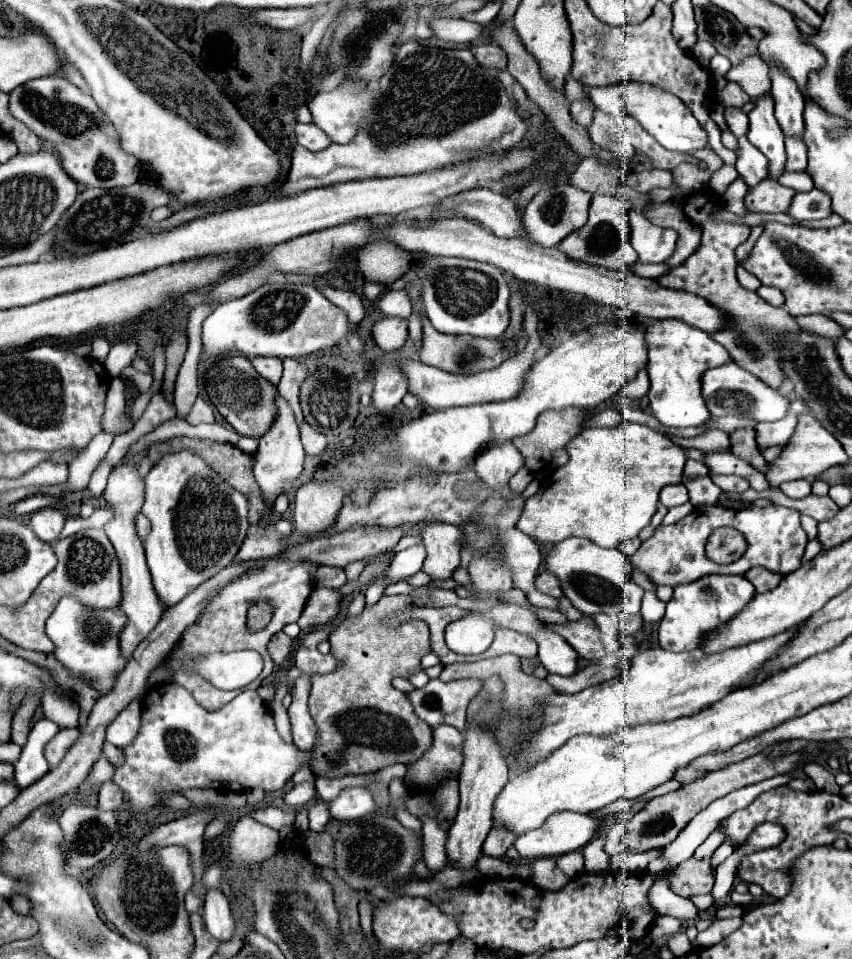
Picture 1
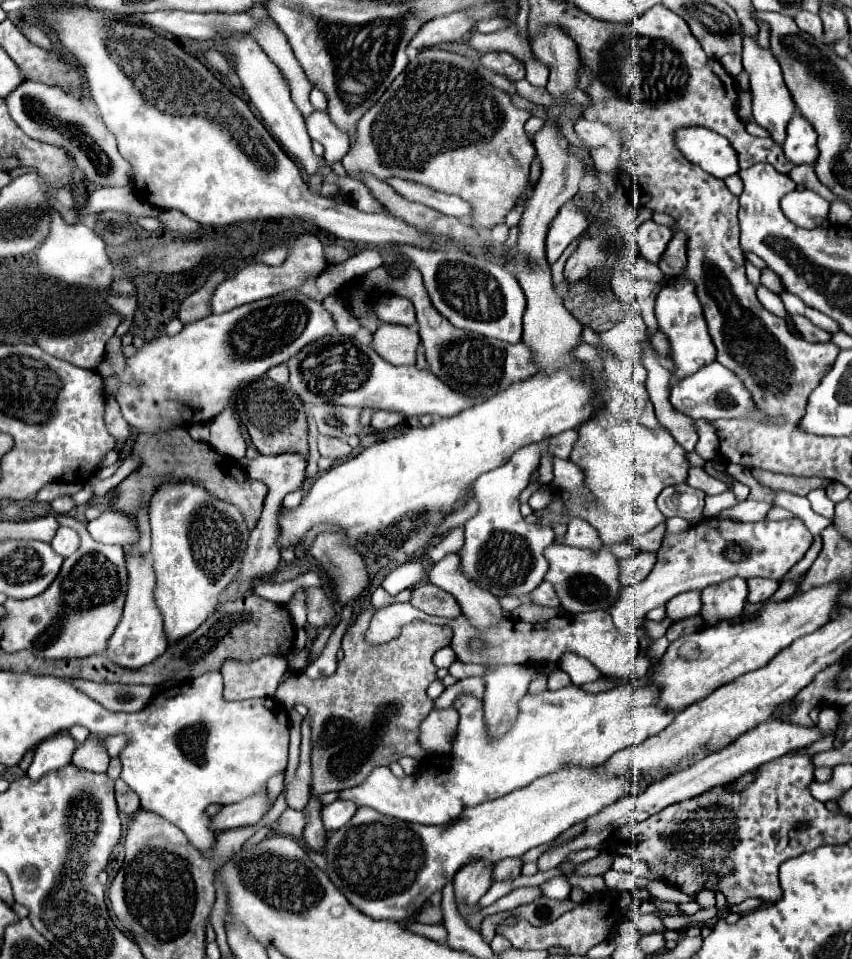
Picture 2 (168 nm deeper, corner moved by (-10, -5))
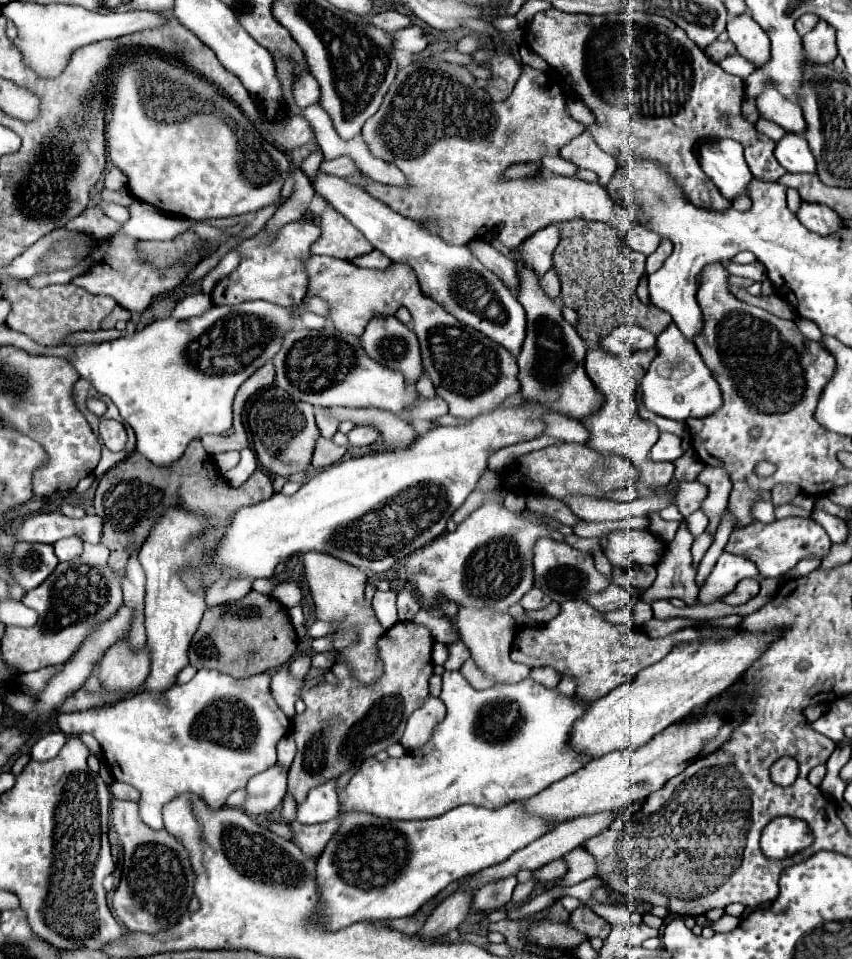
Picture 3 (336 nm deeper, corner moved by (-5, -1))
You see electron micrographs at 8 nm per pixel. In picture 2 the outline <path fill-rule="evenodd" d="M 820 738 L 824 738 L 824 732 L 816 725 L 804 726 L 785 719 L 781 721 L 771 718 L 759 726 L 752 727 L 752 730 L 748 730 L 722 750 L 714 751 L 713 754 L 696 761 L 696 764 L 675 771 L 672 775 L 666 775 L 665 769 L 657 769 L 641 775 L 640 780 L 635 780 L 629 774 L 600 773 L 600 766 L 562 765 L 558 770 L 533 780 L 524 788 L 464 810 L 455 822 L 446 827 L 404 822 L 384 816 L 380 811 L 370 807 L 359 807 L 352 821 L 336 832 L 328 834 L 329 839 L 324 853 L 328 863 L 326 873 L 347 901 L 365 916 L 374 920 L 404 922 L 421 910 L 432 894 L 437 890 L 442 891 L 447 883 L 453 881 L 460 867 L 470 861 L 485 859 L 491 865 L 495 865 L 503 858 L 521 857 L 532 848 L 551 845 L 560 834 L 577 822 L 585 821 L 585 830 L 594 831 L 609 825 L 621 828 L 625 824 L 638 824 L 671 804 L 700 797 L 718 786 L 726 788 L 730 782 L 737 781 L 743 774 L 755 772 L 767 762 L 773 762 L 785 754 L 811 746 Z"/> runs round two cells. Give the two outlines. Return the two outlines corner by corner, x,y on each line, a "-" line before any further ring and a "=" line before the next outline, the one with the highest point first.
771,718
767,722
760,723
759,726
752,727
752,730
748,730
722,750
714,751
713,754
696,761
696,764
675,771
672,775
666,775
663,780
654,782
647,790
627,794
624,799
617,800
611,806
606,806
598,814
593,814
585,820
585,830
597,831
609,825
621,828
625,824
638,824
671,804
700,797
718,786
726,788
730,782
737,781
743,774
755,772
767,762
773,762
776,758
784,757
785,754
811,746
820,738
824,738
824,732
816,725
804,726
788,722
785,719
781,721
=
562,765
558,770
533,780
524,788
464,810
455,822
451,822
446,827
404,822
384,816
380,811
370,807
359,807
352,821
336,832
328,834
329,839
324,853
328,863
327,876
344,894
347,901
365,916
374,920
404,922
421,910
432,894
437,890
442,891
447,883
453,881
460,867
468,862
485,859
491,865
495,865
503,858
521,857
532,848
545,844
551,845
560,834
577,822
583,822
593,814
598,814
606,806
624,799
627,794
647,790
654,782
660,782
666,777
665,769
649,771
641,775
640,780
635,780
629,774
600,773
599,767

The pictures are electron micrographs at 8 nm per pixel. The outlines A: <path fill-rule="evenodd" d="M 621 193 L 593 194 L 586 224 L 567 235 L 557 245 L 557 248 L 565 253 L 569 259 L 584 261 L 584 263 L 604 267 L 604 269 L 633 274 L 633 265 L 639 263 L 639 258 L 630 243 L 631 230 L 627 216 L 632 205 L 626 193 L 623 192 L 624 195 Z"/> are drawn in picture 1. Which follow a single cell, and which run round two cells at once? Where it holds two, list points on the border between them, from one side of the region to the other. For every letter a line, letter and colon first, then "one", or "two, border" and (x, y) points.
A: one

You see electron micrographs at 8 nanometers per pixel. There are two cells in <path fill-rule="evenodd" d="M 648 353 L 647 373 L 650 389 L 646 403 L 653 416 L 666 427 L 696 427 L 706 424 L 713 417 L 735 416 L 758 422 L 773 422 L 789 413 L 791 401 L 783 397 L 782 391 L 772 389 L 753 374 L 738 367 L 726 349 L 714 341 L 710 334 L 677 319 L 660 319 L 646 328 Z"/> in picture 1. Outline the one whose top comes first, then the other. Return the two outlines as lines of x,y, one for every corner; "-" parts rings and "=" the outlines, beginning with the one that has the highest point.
660,319
646,328
647,373
650,389
646,403
653,416
666,427
696,427
706,424
711,413
702,398
701,380
706,370
728,364
730,354
710,334
677,319
=
733,361
706,370
701,380
702,398
713,417
735,416
753,419
758,422
773,422
783,419
789,413
791,401
783,397
782,391
772,389
753,374
738,367

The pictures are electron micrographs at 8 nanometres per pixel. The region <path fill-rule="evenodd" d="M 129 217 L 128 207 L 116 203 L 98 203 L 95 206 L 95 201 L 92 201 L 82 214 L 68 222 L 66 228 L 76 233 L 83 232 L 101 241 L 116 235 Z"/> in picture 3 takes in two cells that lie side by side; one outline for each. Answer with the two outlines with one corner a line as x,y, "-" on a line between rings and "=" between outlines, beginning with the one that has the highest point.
92,201
82,214
68,222
66,228
76,233
83,232
101,241
116,235
121,225
105,215
101,204
98,203
98,206
95,206
95,201
=
104,203
101,204
101,207
105,215
115,220
119,225
125,224
129,220
128,207
116,203

